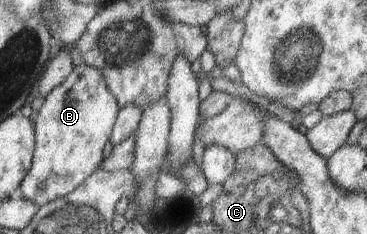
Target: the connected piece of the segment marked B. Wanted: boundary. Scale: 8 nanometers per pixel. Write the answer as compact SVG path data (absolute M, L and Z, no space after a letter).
M74 66L66 81L45 97L34 122L36 147L17 196L42 207L72 193L101 166L104 145L110 140L120 105L96 67Z

